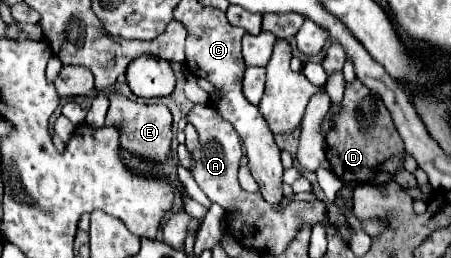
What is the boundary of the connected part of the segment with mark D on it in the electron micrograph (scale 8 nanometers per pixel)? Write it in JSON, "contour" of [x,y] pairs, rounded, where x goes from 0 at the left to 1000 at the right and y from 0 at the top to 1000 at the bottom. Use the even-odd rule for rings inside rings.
{"contour":[[[796,310],[769,326],[761,419],[738,457],[738,488],[721,535],[725,620],[734,628],[738,667],[765,713],[818,705],[840,636],[894,589],[889,527],[880,527],[876,504],[880,496],[871,496],[871,465],[863,465],[863,434],[854,434],[854,411],[845,403],[845,388],[836,388],[836,372],[827,372],[827,357],[818,357],[818,341],[809,341]]]}

